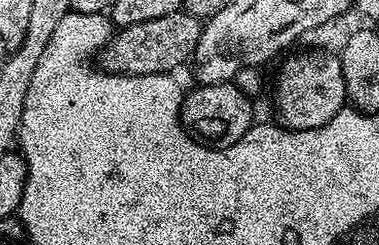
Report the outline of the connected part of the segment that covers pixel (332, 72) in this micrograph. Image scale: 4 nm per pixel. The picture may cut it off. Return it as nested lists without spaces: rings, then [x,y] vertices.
[[[307,49],[287,58],[275,83],[278,120],[284,128],[313,130],[333,119],[347,103],[347,88],[338,56]]]

